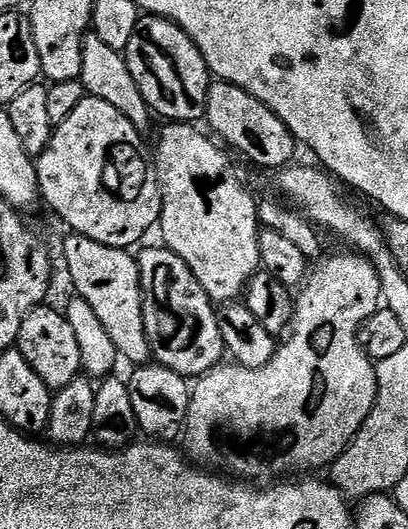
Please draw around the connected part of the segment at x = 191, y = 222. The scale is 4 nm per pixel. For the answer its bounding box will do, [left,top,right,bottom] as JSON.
[155,123,261,302]

